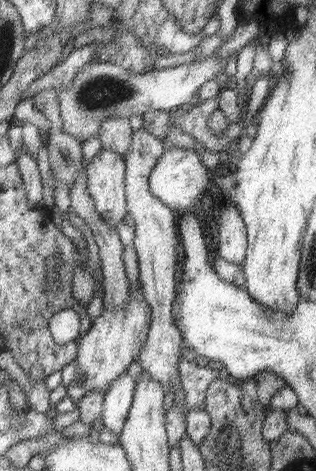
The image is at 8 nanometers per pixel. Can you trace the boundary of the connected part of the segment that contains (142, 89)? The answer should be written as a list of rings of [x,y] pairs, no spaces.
[[[219,52],[209,55],[205,61],[193,61],[188,64],[180,65],[179,67],[172,67],[169,69],[153,69],[149,72],[133,72],[129,68],[121,67],[121,64],[111,62],[93,62],[88,63],[77,77],[75,81],[71,81],[71,86],[65,86],[58,90],[59,99],[61,99],[61,114],[63,117],[63,131],[73,135],[79,141],[87,141],[91,137],[98,137],[101,131],[101,125],[104,121],[115,118],[129,118],[133,114],[145,115],[147,111],[172,111],[179,107],[188,104],[191,97],[197,97],[203,83],[215,79],[217,73],[225,71],[227,62],[237,56],[235,53],[229,55],[227,59],[219,59],[217,57]]]

